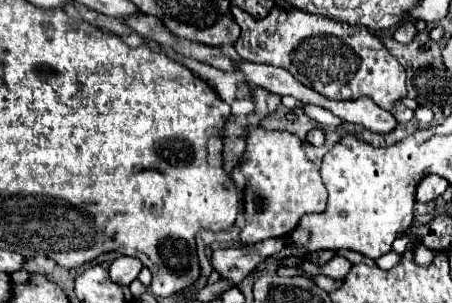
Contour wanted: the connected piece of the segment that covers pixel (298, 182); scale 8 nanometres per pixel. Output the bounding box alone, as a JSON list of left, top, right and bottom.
[241,128,327,244]

